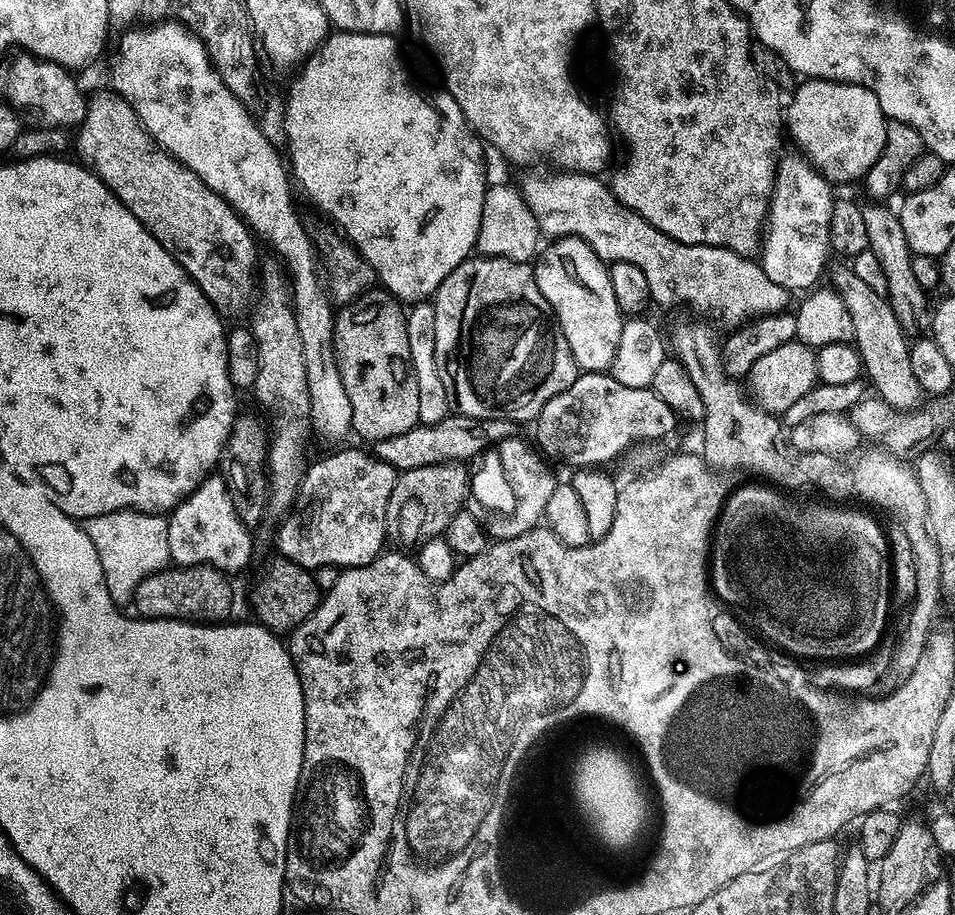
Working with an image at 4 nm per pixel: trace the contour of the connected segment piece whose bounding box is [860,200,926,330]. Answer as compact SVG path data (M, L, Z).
M869 201L861 205L862 222L865 223L868 249L881 263L882 270L888 279L888 292L886 299L894 310L898 318L900 327L905 330L916 328L920 324L920 319L924 316L924 296L926 290L918 286L918 281L914 279L912 273L913 253L909 250L906 236L902 231L902 224L895 209L890 210L885 203L879 201Z

